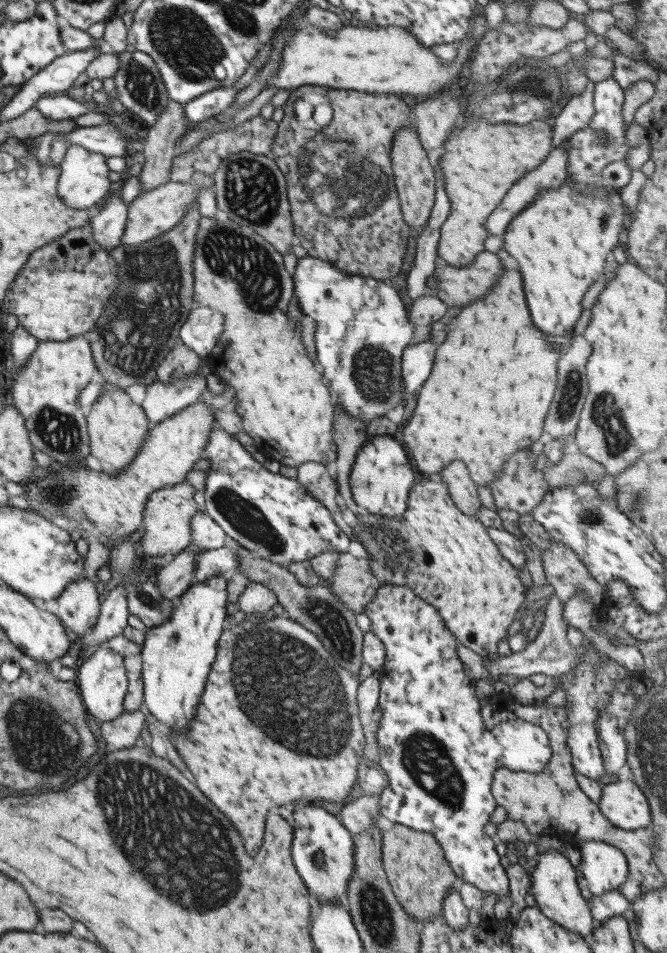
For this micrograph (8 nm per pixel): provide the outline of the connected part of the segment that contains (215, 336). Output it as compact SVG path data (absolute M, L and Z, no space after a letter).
M194 306L177 332L180 342L199 357L207 358L223 332L223 313Z

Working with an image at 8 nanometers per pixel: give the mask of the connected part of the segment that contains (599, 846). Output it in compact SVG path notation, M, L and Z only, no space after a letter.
M583 840L577 846L580 852L579 870L587 882L587 890L595 896L617 891L627 876L625 855L615 846L599 840Z

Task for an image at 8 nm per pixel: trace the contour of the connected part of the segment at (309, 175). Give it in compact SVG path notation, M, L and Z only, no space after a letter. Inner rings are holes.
M297 87L291 90L287 95L287 100L281 106L283 116L277 124L277 132L273 138L271 151L269 152L270 160L273 160L287 182L287 202L289 203L289 215L293 221L293 232L295 241L306 250L306 254L313 256L319 260L323 260L337 267L340 271L349 274L359 275L365 278L375 278L375 280L388 280L395 276L403 264L403 254L407 250L407 236L409 236L409 227L405 224L402 214L400 213L400 205L398 204L397 191L391 188L391 168L389 168L389 150L392 148L393 136L397 130L411 126L413 121L409 106L402 101L397 95L379 94L371 95L365 92L355 90L331 89L329 87ZM323 100L332 110L332 120L323 124L316 125L317 108L321 110L321 106L317 106L317 102Z

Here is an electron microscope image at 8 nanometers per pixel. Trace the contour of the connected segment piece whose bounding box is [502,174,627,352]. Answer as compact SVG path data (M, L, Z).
M566 174L559 188L541 190L535 202L531 202L517 218L511 220L503 234L502 248L517 262L522 280L525 302L531 316L531 322L549 338L547 340L555 350L560 352L570 342L573 324L581 314L581 299L585 290L597 281L604 273L607 255L615 246L623 245L622 235L627 223L627 211L619 195L607 190L581 190L575 192L573 178Z

